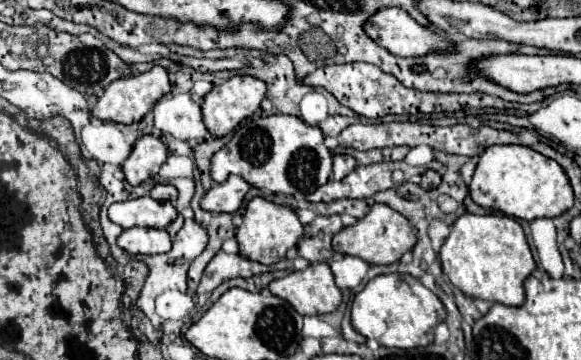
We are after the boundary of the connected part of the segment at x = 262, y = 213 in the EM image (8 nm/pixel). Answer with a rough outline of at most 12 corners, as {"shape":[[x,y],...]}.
{"shape":[[253,197],[239,253],[277,263],[303,237],[291,207]]}

